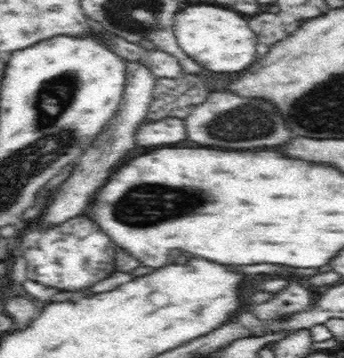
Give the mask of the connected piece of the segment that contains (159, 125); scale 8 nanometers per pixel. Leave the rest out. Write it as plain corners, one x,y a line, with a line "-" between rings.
167,116
156,120
145,119
136,127
137,145
173,145
186,139
181,118

